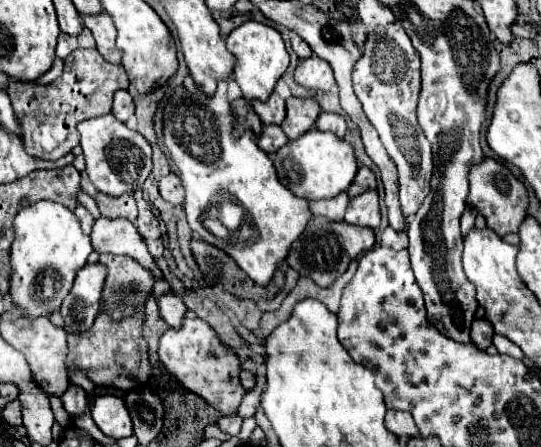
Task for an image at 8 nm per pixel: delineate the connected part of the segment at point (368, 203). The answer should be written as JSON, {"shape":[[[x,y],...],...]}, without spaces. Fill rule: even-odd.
{"shape":[[[369,190],[369,192],[363,192],[357,198],[351,198],[349,200],[349,206],[347,206],[345,222],[355,224],[355,226],[367,226],[367,228],[377,230],[379,228],[379,222],[381,222],[377,190]]]}

